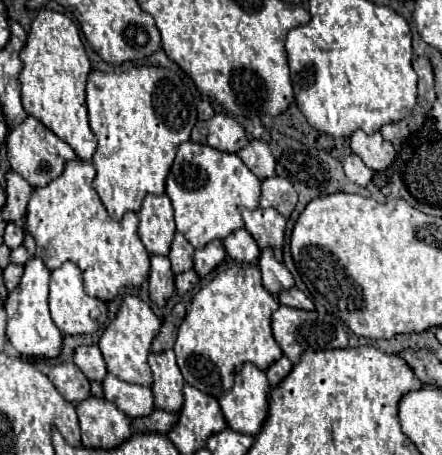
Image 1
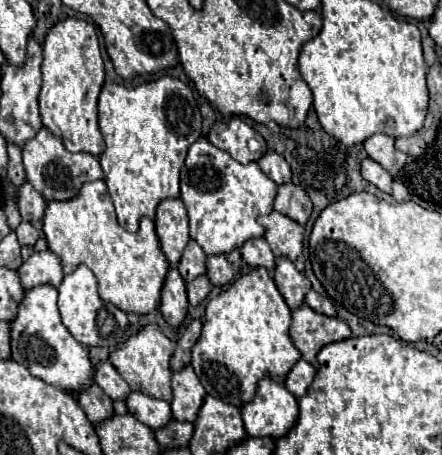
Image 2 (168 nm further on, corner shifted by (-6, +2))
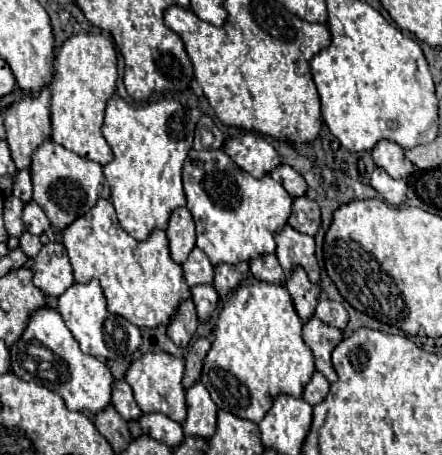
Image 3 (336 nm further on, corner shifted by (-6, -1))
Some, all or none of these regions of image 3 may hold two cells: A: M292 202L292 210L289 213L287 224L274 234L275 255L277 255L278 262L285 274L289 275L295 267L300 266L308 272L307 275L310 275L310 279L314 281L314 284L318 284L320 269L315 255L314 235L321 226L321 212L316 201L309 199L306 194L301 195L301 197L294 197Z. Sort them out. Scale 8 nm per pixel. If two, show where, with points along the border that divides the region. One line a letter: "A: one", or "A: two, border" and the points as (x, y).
A: two, border (287, 224), (305, 234), (313, 236)

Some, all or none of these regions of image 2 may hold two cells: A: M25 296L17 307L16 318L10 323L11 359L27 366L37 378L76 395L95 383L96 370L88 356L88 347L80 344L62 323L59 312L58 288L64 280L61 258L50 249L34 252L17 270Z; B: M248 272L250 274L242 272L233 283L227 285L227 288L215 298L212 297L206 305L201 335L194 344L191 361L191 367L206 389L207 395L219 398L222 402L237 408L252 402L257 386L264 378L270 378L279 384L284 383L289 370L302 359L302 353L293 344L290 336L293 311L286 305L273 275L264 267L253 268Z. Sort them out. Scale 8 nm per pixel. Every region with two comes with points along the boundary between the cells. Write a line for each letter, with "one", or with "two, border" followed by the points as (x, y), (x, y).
A: two, border (57, 289), (53, 285), (43, 283), (32, 286), (25, 291)
B: one

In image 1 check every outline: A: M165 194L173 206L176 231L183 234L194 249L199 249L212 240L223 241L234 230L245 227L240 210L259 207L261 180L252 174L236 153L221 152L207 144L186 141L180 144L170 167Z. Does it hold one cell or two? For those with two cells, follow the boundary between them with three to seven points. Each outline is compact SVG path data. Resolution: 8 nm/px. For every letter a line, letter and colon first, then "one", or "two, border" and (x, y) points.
A: one

